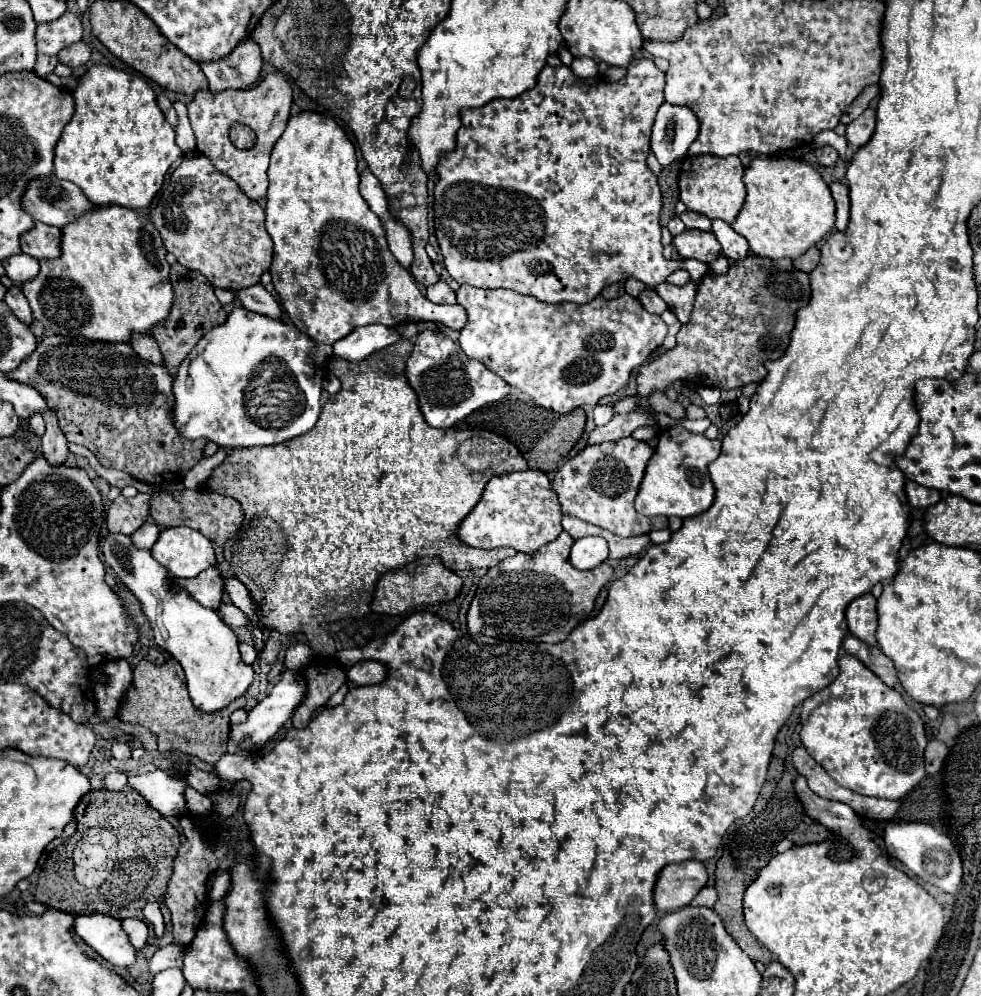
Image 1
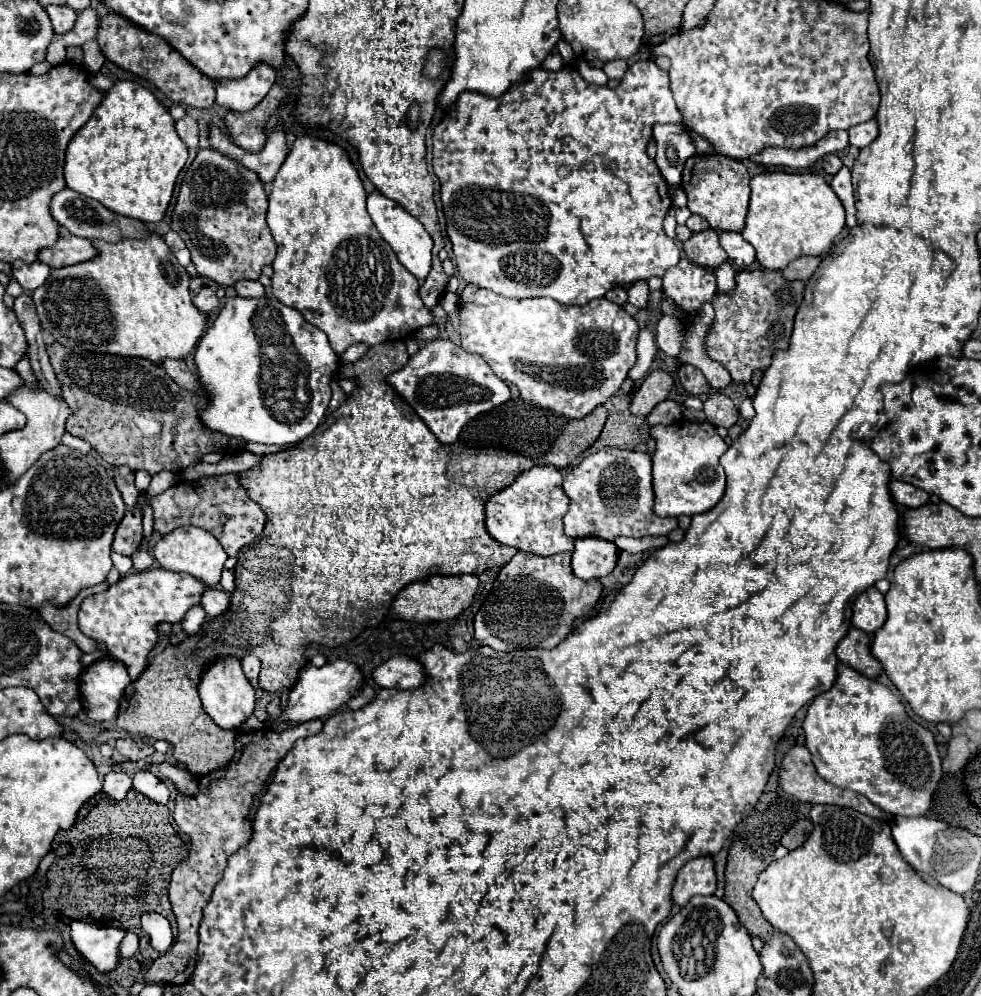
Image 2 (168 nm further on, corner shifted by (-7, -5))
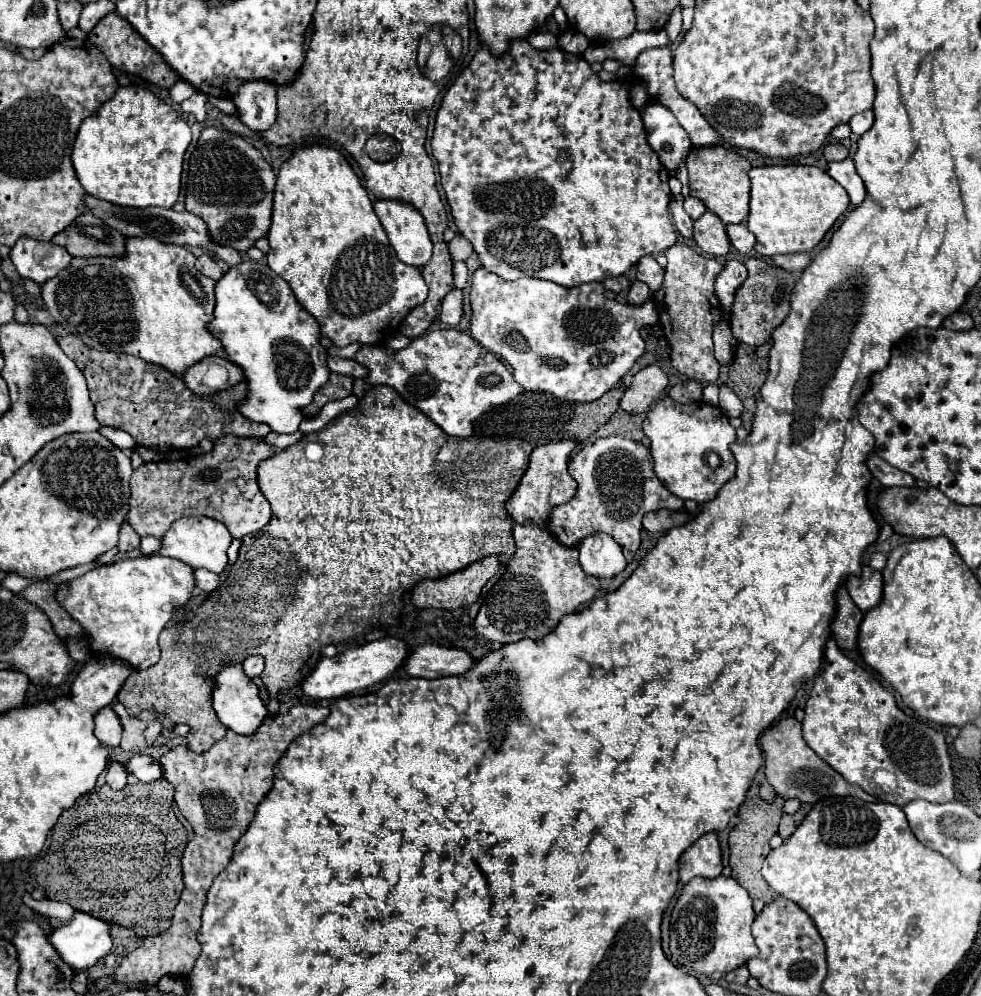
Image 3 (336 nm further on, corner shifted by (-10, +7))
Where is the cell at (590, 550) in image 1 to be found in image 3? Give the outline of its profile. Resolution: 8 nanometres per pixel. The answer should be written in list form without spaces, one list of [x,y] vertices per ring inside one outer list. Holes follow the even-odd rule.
[[[590,534],[580,544],[580,566],[586,574],[610,578],[626,568],[620,544],[606,534]]]

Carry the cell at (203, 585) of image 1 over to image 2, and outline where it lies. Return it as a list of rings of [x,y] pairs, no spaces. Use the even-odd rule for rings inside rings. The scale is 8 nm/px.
[[[165,568],[133,572],[111,584],[105,592],[93,594],[81,602],[79,630],[89,638],[103,642],[109,654],[127,666],[129,676],[135,680],[147,668],[147,656],[157,644],[155,626],[159,622],[179,622],[185,612],[199,604],[199,594],[207,588],[203,582],[189,574],[175,574]]]

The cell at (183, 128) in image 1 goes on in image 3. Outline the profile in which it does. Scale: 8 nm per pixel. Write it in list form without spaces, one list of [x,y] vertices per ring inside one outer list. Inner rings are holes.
[[[196,90],[192,98],[188,98],[186,102],[180,104],[180,108],[186,116],[194,116],[198,122],[204,122],[207,117],[206,100],[208,100],[208,96],[204,96],[202,92]]]

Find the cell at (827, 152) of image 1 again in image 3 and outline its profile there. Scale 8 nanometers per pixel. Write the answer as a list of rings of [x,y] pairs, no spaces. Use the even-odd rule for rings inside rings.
[[[838,142],[838,144],[826,144],[824,146],[824,158],[828,162],[840,162],[848,156],[848,150]]]

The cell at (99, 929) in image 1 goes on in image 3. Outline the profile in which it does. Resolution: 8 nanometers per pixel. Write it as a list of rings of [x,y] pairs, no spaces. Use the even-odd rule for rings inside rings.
[[[74,912],[70,924],[52,930],[50,942],[60,958],[74,970],[86,970],[94,966],[112,950],[110,926],[86,912]]]

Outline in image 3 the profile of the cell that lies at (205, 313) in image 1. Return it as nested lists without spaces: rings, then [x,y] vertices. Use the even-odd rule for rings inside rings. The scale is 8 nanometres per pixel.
[[[202,254],[202,256],[196,260],[196,268],[198,268],[198,272],[202,272],[206,278],[212,278],[214,282],[218,282],[218,280],[224,276],[224,272],[222,272],[220,266],[216,264],[216,260],[212,260],[208,254]]]

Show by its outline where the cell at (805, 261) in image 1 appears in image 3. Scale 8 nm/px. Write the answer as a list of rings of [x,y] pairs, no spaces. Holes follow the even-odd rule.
[[[796,252],[796,254],[784,254],[784,256],[774,256],[772,262],[782,268],[782,270],[788,270],[788,272],[802,272],[810,262],[812,262],[812,256],[806,254],[806,252]]]

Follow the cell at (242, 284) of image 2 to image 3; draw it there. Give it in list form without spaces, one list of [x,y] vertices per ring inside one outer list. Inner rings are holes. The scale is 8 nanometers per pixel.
[[[84,194],[84,208],[86,212],[92,212],[92,216],[98,216],[102,222],[106,222],[106,226],[122,232],[124,236],[152,236],[156,240],[162,242],[170,242],[170,244],[192,244],[192,246],[204,246],[208,250],[212,250],[214,254],[218,254],[230,268],[238,266],[238,262],[242,262],[242,254],[236,252],[234,248],[226,248],[226,246],[218,246],[208,238],[206,232],[206,224],[190,214],[190,212],[176,212],[176,210],[166,210],[166,208],[120,208],[118,204],[110,204],[106,200],[98,200],[96,196]]]

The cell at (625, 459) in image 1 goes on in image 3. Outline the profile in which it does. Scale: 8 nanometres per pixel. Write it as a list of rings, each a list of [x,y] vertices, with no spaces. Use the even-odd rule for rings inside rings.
[[[608,436],[608,438],[598,438],[594,444],[584,446],[568,464],[568,472],[572,478],[576,478],[578,482],[578,492],[576,496],[568,502],[562,504],[558,508],[554,508],[548,528],[550,532],[564,544],[564,546],[578,546],[580,540],[588,534],[596,534],[596,532],[606,532],[610,534],[620,546],[628,548],[630,552],[636,552],[640,546],[640,532],[642,532],[642,518],[648,512],[654,510],[682,510],[684,502],[680,498],[676,498],[674,494],[670,494],[660,480],[654,474],[654,466],[652,466],[652,456],[650,450],[642,444],[642,442],[634,442],[622,436]]]

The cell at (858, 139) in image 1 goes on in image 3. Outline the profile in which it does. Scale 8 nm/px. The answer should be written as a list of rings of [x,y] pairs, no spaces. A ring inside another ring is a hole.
[[[866,110],[866,112],[862,112],[862,114],[856,114],[856,116],[852,116],[852,120],[850,120],[850,128],[852,128],[852,132],[858,134],[858,136],[862,136],[864,132],[868,132],[868,130],[872,128],[872,124],[874,124],[874,114],[872,114],[872,110]]]

